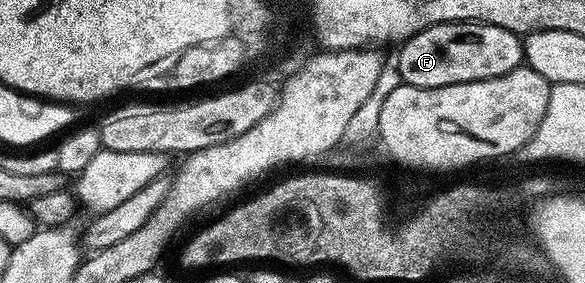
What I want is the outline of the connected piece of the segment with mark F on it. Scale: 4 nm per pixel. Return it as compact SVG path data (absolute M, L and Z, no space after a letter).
M450 22L435 24L424 28L399 45L394 67L400 71L403 83L419 88L441 88L454 86L462 82L478 82L486 78L498 78L510 70L521 67L524 60L524 46L521 37L510 30L502 30L502 26L489 24L471 24L470 22Z

